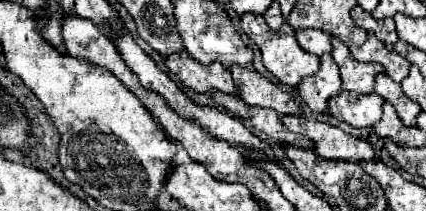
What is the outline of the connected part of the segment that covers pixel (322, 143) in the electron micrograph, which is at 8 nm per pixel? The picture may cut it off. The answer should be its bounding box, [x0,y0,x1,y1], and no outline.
[281,115,375,163]

